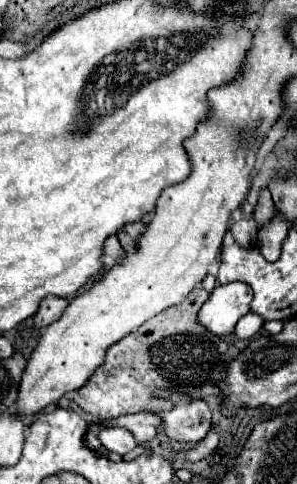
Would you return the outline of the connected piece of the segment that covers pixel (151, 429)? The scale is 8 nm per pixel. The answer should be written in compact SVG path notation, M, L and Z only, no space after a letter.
M133 413L127 417L117 417L111 421L103 421L105 427L123 427L137 439L137 443L145 443L161 431L161 419L155 413Z

